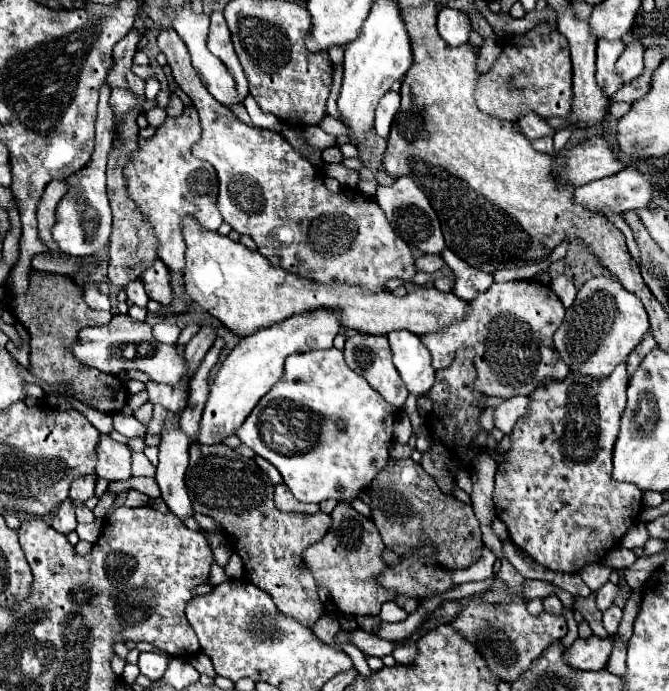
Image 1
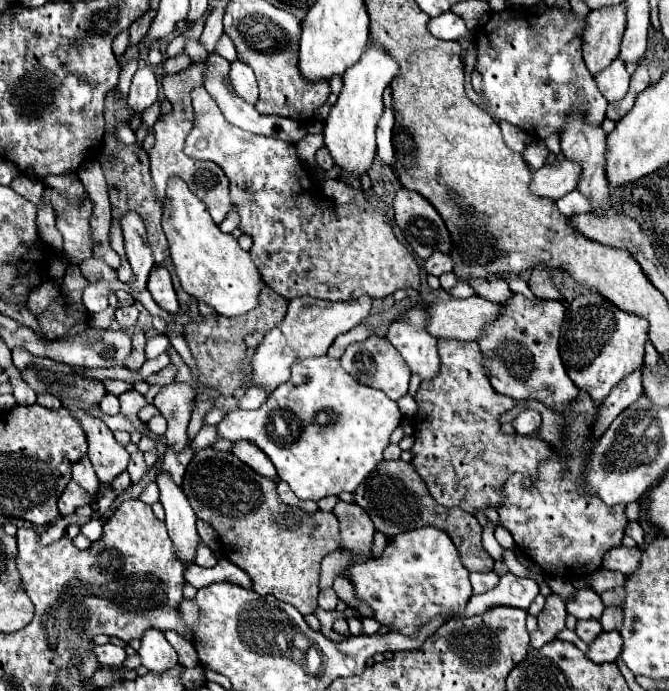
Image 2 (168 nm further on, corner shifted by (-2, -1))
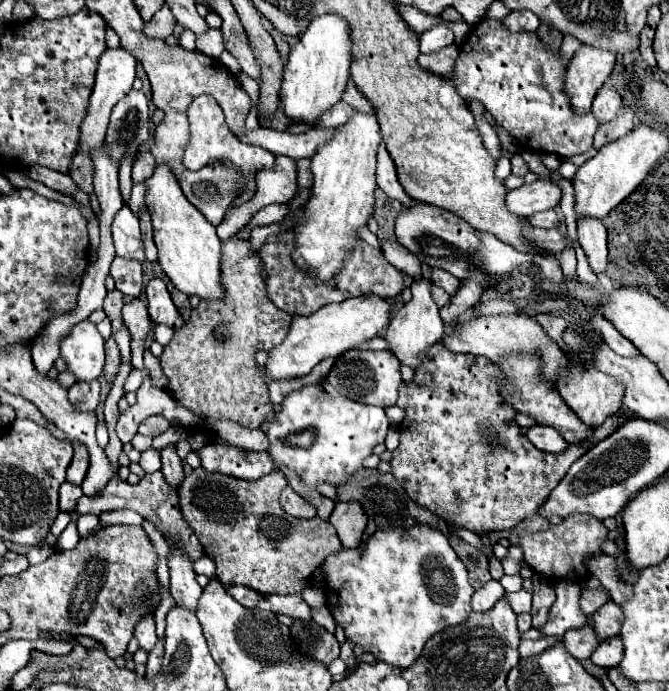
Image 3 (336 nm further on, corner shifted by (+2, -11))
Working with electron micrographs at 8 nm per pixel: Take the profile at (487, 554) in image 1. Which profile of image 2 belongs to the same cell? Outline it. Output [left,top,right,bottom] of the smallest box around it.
[470,571,500,593]

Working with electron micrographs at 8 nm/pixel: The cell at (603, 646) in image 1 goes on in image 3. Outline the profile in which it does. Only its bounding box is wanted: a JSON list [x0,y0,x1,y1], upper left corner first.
[592,637,624,669]

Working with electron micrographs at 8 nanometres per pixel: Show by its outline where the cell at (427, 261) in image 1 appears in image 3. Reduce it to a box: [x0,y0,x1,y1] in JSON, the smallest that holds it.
[430,269,460,295]

